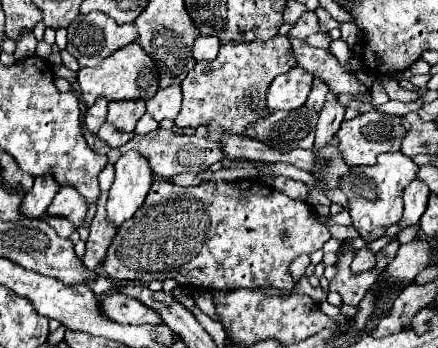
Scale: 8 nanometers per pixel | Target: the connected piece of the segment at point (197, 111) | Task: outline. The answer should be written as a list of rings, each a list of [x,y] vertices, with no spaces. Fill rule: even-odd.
[[[279,35],[269,41],[253,43],[223,43],[217,59],[199,61],[193,71],[183,79],[183,107],[175,119],[177,127],[199,127],[201,123],[211,125],[209,139],[219,141],[221,131],[231,131],[245,135],[245,127],[255,123],[259,117],[269,115],[265,107],[265,93],[269,83],[293,69],[295,57],[291,55],[291,43],[287,37]]]

